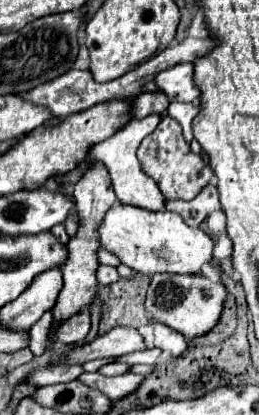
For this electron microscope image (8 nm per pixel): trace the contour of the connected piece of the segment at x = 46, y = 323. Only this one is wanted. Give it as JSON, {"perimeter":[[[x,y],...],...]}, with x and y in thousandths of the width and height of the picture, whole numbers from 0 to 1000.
{"perimeter":[[[189,747],[166,757],[158,769],[112,798],[120,807],[112,839],[135,858],[154,858],[170,851],[170,827],[185,814],[185,795],[201,769],[201,747]]]}

